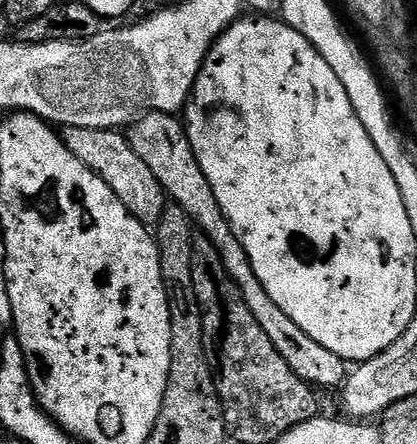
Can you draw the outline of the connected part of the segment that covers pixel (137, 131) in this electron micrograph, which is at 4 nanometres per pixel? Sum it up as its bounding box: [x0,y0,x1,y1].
[128,111,348,390]

